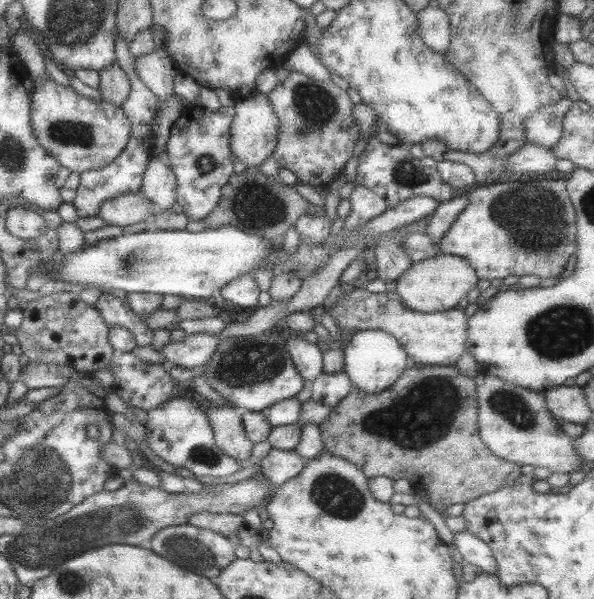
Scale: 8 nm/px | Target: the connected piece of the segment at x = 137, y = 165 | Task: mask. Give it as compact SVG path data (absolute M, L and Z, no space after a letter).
M118 33L114 40L114 49L115 63L126 73L129 81L128 95L120 107L128 123L130 123L130 135L124 149L112 161L109 161L108 165L79 173L79 185L76 188L75 197L71 201L76 217L78 218L98 215L100 204L108 198L128 192L138 193L141 186L142 174L152 155L150 153L153 147L151 141L152 130L150 130L150 127L154 125L154 115L156 115L160 103L157 97L146 86L142 85L142 81L138 80L138 76L134 72L133 59L130 51L128 51L127 43L118 36Z

